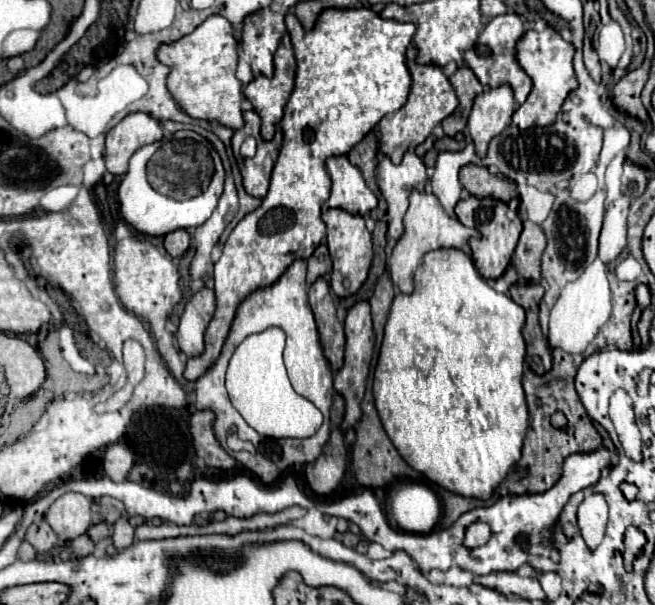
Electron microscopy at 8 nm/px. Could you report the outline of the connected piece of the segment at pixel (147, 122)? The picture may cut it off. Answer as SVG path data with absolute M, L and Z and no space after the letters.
M128 114L106 134L106 168L114 176L126 174L130 156L152 142L162 140L162 124L150 114Z

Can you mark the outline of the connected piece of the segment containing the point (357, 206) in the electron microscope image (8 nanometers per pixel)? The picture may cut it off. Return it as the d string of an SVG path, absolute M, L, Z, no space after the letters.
M332 156L326 160L326 170L332 178L332 192L326 208L342 208L366 216L376 208L376 196L366 186L362 172L350 164L346 156Z

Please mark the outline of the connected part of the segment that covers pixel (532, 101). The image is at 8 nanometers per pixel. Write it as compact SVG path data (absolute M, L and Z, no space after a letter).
M546 26L542 32L526 30L526 34L516 44L516 58L520 68L532 78L532 92L528 94L526 102L514 112L512 120L520 130L532 128L532 126L550 126L556 120L556 114L560 112L566 96L578 88L572 58L574 58L574 46L558 34L558 30Z

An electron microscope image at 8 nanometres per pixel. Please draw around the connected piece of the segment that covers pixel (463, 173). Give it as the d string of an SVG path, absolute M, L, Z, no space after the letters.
M464 166L460 170L460 184L476 198L496 198L506 204L518 198L518 190L512 180L492 174L484 166Z

